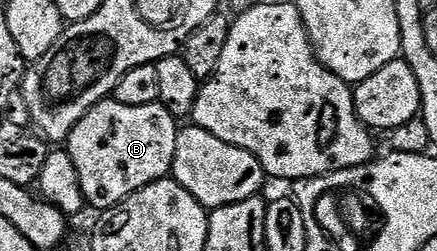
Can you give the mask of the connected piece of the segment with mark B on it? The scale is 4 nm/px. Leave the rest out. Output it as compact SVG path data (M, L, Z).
M113 99L102 101L70 132L68 152L80 175L80 189L92 210L113 209L136 191L171 176L179 122L163 105L128 107Z

